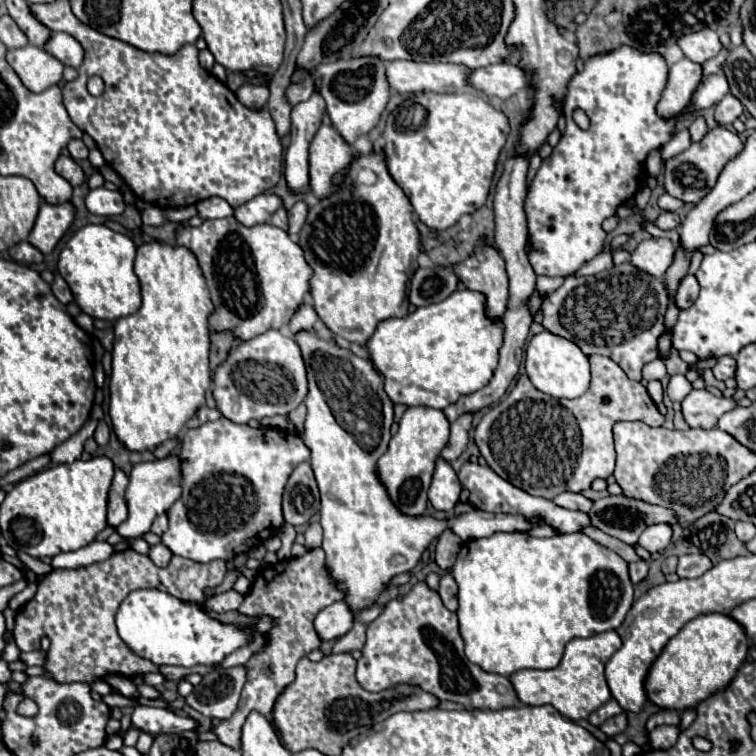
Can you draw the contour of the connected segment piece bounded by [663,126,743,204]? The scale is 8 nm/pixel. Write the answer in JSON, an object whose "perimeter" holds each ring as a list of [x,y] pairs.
{"perimeter":[[[725,126],[711,128],[699,142],[693,142],[685,152],[681,152],[665,162],[665,172],[663,172],[665,192],[671,194],[673,198],[679,198],[685,204],[701,202],[715,186],[723,166],[731,158],[735,158],[741,150],[743,150],[743,142],[737,136],[737,132],[731,132]]]}

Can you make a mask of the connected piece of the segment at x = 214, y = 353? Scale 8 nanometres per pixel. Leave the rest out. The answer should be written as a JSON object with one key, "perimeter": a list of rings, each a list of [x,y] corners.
{"perimeter":[[[211,332],[211,354],[209,354],[211,370],[215,370],[225,360],[225,356],[231,352],[235,344],[237,342],[229,332]]]}

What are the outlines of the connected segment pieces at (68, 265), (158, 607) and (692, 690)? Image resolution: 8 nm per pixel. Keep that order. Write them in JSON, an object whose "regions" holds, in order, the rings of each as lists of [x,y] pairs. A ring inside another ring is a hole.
{"regions":[[[[87,224],[77,230],[59,254],[59,274],[69,284],[75,302],[91,318],[117,320],[141,308],[141,286],[133,272],[135,244],[103,224]]],[[[135,590],[119,606],[115,616],[118,633],[125,644],[138,656],[147,656],[153,664],[197,666],[219,664],[233,650],[247,644],[249,634],[235,626],[225,626],[209,614],[197,610],[161,590]]],[[[705,614],[687,622],[677,636],[673,636],[659,658],[649,668],[645,678],[645,692],[649,702],[663,710],[689,710],[697,708],[701,700],[707,700],[713,692],[721,692],[729,686],[737,668],[747,656],[747,636],[743,628],[727,614]]]]}

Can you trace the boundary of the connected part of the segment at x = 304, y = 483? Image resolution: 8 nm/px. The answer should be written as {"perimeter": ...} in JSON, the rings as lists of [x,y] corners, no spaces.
{"perimeter":[[[299,464],[287,480],[283,494],[283,516],[291,526],[307,524],[319,512],[319,488],[311,464]]]}

